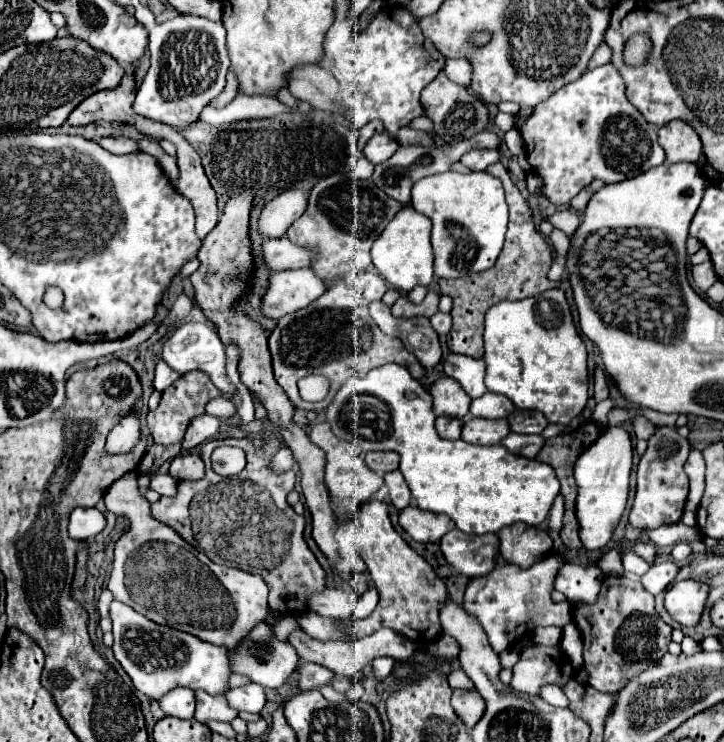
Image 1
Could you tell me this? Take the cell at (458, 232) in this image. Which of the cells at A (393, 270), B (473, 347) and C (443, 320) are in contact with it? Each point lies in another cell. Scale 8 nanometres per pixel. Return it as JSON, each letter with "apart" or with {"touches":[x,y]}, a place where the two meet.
{"A":{"touches":[430,233]},"B":{"touches":[504,237]},"C":"apart"}

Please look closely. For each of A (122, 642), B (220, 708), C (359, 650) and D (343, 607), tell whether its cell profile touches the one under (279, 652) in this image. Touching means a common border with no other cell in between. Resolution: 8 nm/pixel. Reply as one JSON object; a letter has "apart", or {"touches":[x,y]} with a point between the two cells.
{"A":{"touches":[229,661]},"B":"apart","C":{"touches":[294,650]},"D":"apart"}

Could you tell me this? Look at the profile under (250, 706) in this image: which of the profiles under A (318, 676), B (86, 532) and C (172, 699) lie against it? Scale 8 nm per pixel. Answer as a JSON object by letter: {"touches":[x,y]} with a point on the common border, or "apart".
{"A":"apart","B":"apart","C":"apart"}

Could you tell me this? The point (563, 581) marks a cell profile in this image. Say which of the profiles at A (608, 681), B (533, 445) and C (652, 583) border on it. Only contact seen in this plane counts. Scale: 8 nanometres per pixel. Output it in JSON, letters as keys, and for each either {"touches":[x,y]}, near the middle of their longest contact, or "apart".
{"A":{"touches":[596,597]},"B":"apart","C":"apart"}

